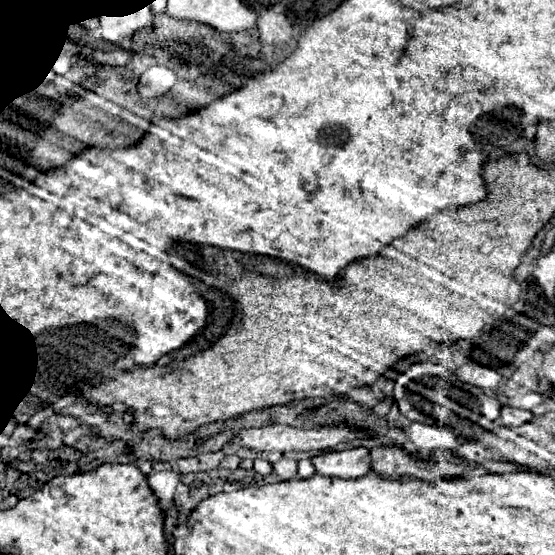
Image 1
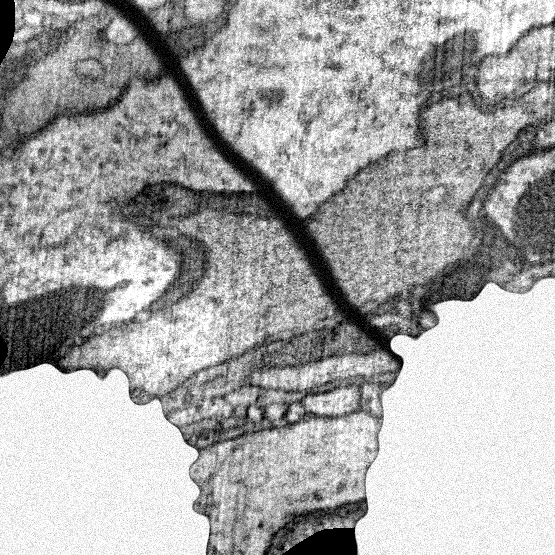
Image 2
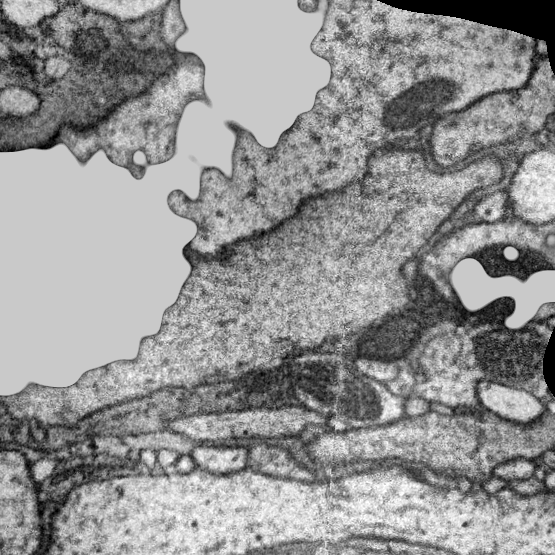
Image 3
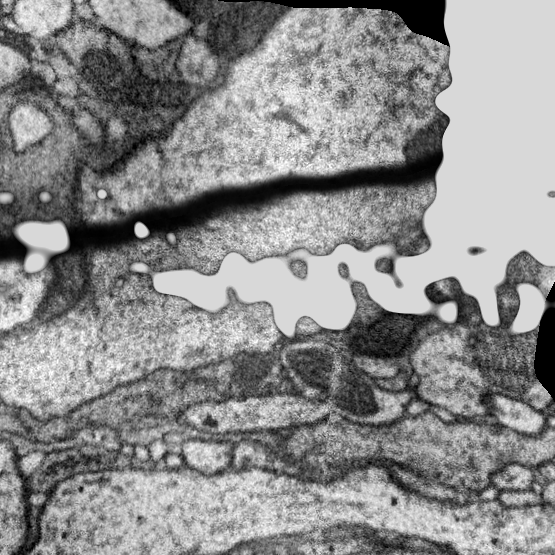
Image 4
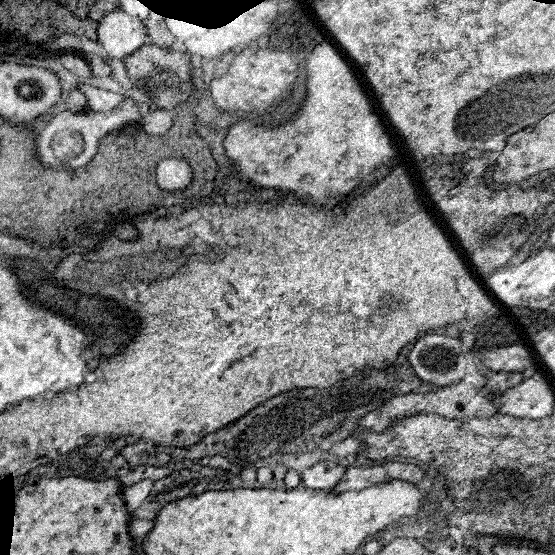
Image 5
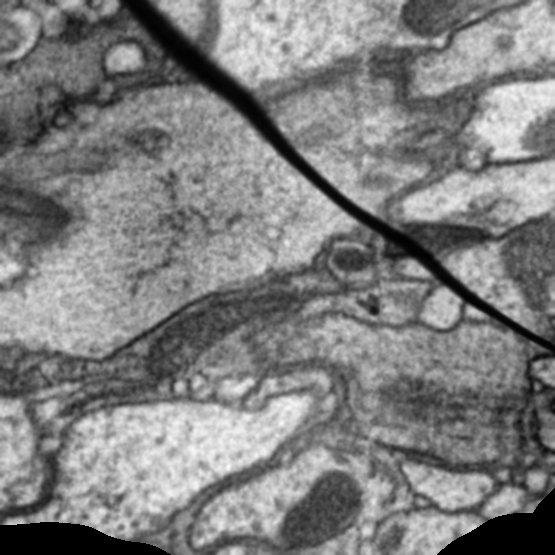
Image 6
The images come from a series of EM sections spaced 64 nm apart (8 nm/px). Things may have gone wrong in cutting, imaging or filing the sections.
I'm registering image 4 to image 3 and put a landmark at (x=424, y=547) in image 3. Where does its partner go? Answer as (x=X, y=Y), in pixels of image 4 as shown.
(x=417, y=552)

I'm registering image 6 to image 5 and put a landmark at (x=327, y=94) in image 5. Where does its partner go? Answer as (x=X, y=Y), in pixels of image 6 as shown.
(x=231, y=24)

